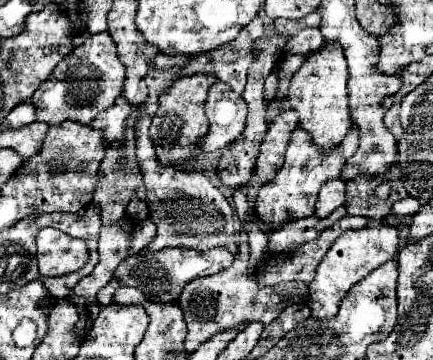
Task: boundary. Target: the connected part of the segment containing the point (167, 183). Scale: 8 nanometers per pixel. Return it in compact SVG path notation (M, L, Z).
M144 114L136 124L136 144L138 144L138 164L142 170L142 178L148 190L148 210L150 220L156 224L158 234L150 242L144 252L156 252L168 246L208 250L216 246L226 246L236 250L236 230L234 230L234 212L228 200L222 196L218 188L202 172L180 172L162 166L154 154L154 144L150 142L148 128L152 118Z

